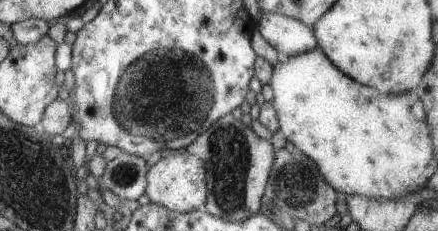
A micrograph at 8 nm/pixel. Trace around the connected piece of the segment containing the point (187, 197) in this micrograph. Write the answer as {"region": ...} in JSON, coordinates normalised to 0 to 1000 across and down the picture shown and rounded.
{"region":[[[425,645],[397,667],[381,662],[336,749],[336,835],[342,870],[390,909],[436,922],[463,905],[477,853],[468,697]]]}

